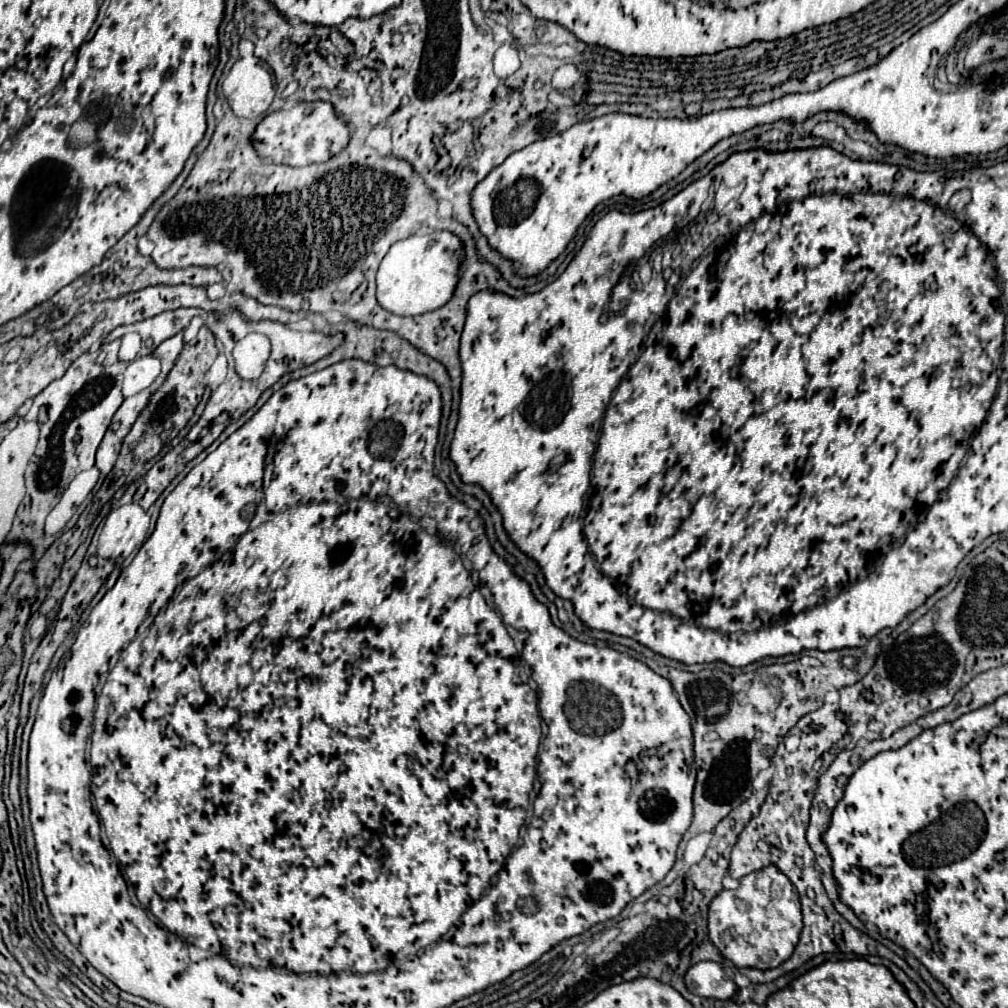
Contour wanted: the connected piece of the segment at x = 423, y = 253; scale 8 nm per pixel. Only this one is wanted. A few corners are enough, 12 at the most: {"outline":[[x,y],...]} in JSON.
{"outline":[[415,234],[391,246],[377,302],[399,316],[447,304],[461,242]]}

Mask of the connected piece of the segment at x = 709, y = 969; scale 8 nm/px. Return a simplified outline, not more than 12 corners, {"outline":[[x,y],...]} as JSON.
{"outline":[[703,960],[685,974],[691,994],[731,1000],[737,992],[733,970]]}

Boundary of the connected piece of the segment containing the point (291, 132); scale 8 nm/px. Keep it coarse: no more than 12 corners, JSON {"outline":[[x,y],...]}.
{"outline":[[297,102],[253,130],[275,164],[325,162],[347,146],[329,102]]}

